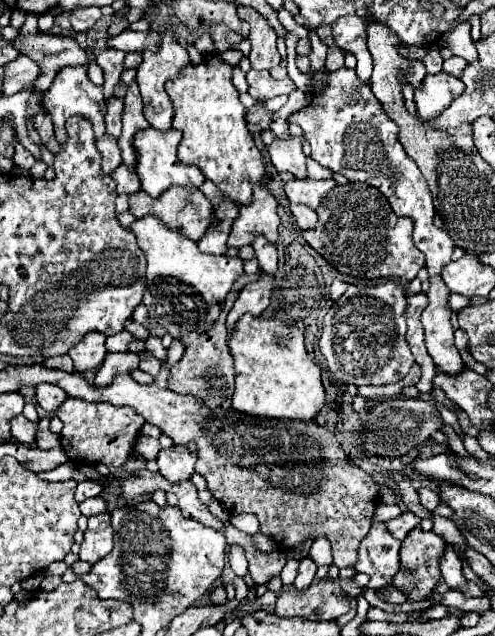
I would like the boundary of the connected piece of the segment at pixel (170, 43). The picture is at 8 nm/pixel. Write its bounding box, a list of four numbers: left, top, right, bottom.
[137,31,189,131]

